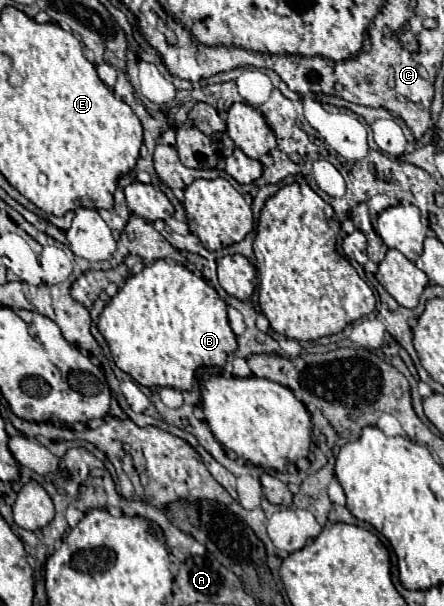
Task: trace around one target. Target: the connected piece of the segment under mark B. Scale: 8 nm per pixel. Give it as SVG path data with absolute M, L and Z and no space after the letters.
M157 260L125 282L105 306L99 318L99 332L109 344L115 366L145 388L167 386L181 392L193 390L193 378L201 366L223 368L227 356L237 350L237 340L227 320L227 304L219 298L215 288L185 266L167 260Z

